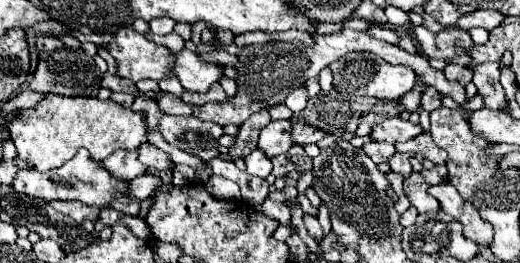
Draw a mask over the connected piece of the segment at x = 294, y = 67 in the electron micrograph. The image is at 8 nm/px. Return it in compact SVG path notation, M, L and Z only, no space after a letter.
M344 29L336 35L314 35L316 45L314 47L302 47L302 45L294 45L288 41L274 41L274 43L266 43L266 45L248 45L242 49L240 57L240 65L236 65L236 69L240 71L238 77L238 93L234 95L232 101L226 103L210 103L208 107L194 107L194 117L204 119L204 121L214 121L218 125L242 125L242 121L246 121L252 113L256 113L258 109L264 107L272 107L276 103L282 103L288 97L288 91L294 91L296 87L300 87L306 79L316 77L320 73L322 67L342 59L346 53L350 51L368 51L374 53L378 57L382 57L384 61L392 63L392 65L406 65L410 69L414 69L414 73L418 73L418 77L422 77L430 87L436 87L440 93L452 97L458 105L466 103L466 91L458 81L448 81L444 77L442 71L434 69L428 59L420 53L408 53L398 45L390 45L384 41L378 41L366 33L360 31L352 31L352 29Z

